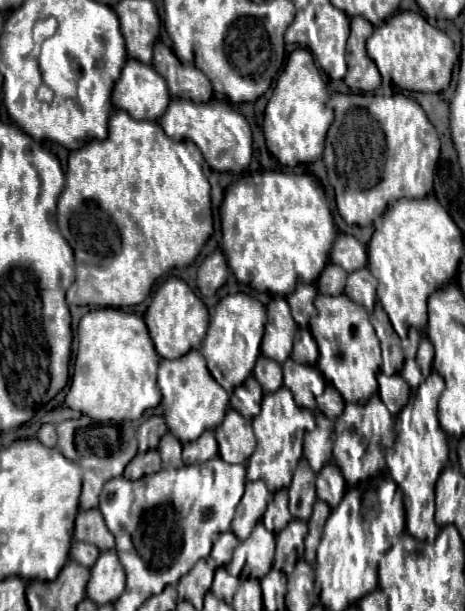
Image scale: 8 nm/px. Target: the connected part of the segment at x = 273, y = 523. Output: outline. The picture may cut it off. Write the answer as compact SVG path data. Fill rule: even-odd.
M280 489L274 493L272 501L268 503L262 523L267 530L278 533L280 529L284 529L284 525L288 525L290 519L292 519L292 515L288 508L288 491Z

